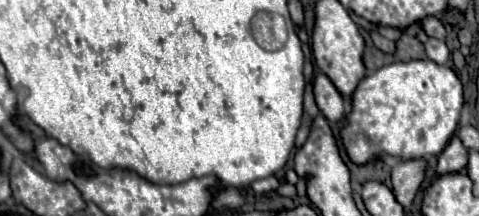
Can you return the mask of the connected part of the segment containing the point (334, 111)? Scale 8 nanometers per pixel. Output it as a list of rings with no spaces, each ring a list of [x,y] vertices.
[[[322,72],[314,76],[314,98],[320,108],[320,112],[330,120],[330,122],[340,122],[346,114],[344,108],[344,98],[336,90],[336,86],[330,82],[330,78]]]

